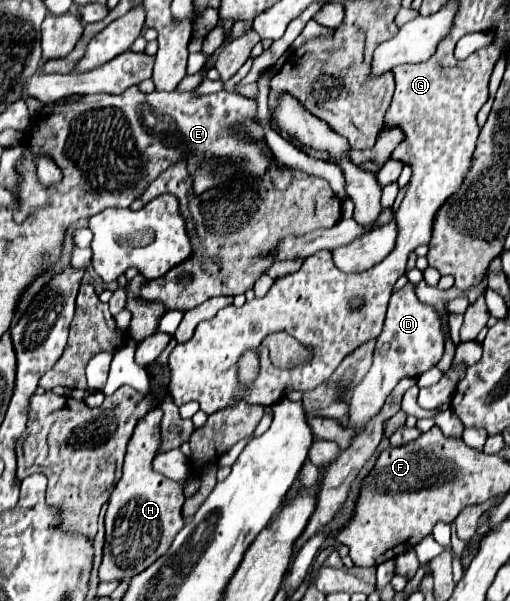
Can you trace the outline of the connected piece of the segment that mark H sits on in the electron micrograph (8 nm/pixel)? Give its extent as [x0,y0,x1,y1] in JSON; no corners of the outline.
[99,409,185,581]

